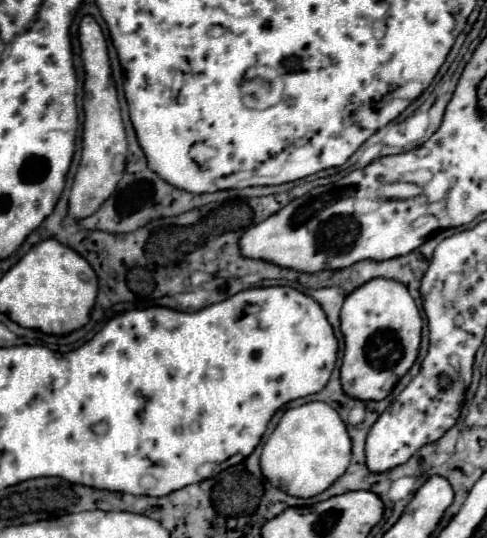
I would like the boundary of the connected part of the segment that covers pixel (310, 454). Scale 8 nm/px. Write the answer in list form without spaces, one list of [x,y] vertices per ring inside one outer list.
[[[310,401],[300,407],[288,409],[274,433],[264,443],[260,455],[262,475],[294,497],[314,497],[328,489],[350,463],[350,437],[340,415],[326,403]]]

